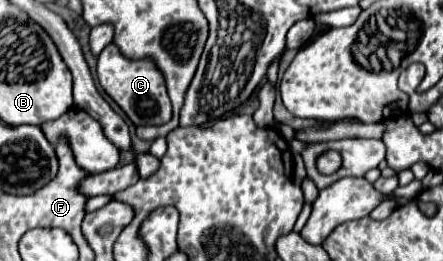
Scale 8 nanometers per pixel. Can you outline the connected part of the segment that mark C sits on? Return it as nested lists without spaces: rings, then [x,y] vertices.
[[[108,44],[98,56],[96,74],[104,92],[126,112],[126,116],[134,122],[134,126],[164,124],[170,120],[172,106],[166,94],[164,76],[160,74],[160,70],[156,70],[156,62],[152,62],[152,58],[140,60],[124,58],[114,44]]]

